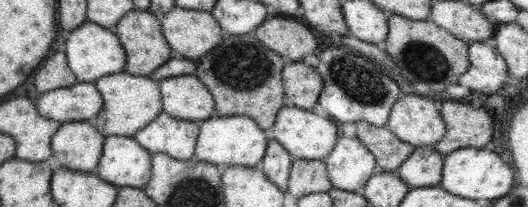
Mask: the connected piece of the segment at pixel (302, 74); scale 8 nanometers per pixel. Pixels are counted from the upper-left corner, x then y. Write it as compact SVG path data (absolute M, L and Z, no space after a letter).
M286 61L281 72L285 104L311 110L318 103L323 80L313 66Z

